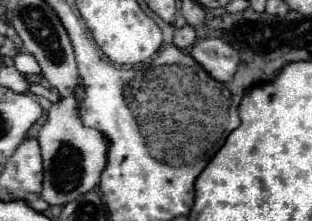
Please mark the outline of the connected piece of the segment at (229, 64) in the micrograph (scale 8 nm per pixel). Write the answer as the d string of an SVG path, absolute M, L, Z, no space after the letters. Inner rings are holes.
M201 39L189 49L189 55L201 63L213 79L223 83L233 79L241 59L239 51L221 39Z

